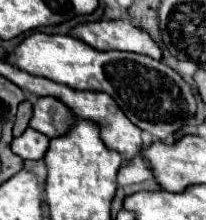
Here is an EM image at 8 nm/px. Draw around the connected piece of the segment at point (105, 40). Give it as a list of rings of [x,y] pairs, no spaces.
[[[121,19],[87,21],[75,25],[71,29],[71,35],[99,51],[117,49],[117,51],[131,51],[131,53],[149,55],[153,59],[161,59],[161,49],[155,45],[155,41],[131,21],[121,21]]]

